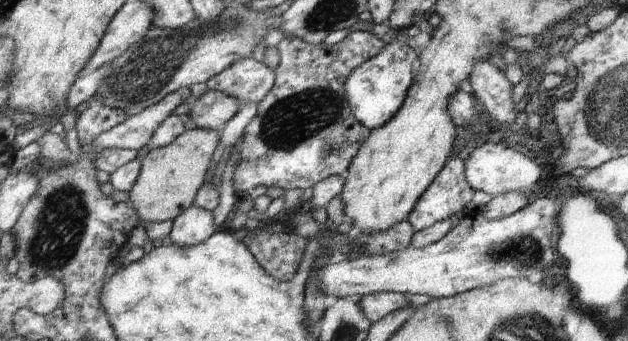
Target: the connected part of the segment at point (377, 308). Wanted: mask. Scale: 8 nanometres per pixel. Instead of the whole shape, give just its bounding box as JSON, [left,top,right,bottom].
[357,292,414,323]

